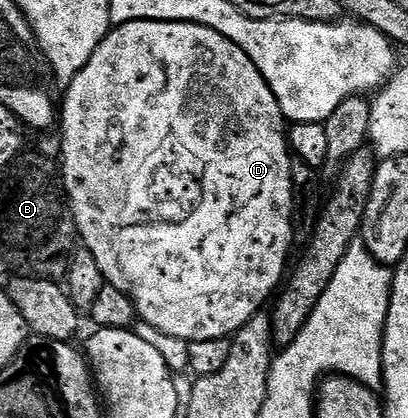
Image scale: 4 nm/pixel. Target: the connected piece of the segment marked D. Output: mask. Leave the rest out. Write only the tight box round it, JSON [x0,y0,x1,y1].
[58,21,294,343]

